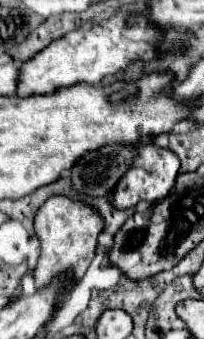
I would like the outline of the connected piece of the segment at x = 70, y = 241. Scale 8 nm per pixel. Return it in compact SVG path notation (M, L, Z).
M51 196L51 200L47 200L47 204L43 204L43 208L39 208L39 212L35 214L35 232L41 240L41 256L33 270L35 288L45 288L55 276L63 274L65 270L73 270L77 284L95 256L97 236L101 234L101 230L103 216L93 206L71 200L67 196Z

